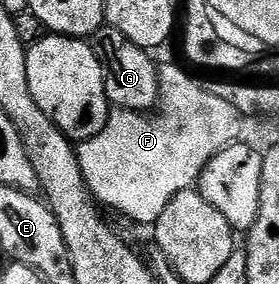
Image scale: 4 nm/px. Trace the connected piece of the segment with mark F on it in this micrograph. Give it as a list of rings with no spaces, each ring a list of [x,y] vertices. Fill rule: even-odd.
[[[161,63],[157,72],[161,86],[160,100],[152,113],[110,110],[107,125],[95,137],[76,144],[75,150],[83,181],[102,208],[110,207],[137,223],[152,225],[179,193],[196,188],[207,161],[242,138],[243,117],[235,105],[215,97],[208,86],[196,83],[187,72],[173,63]]]

